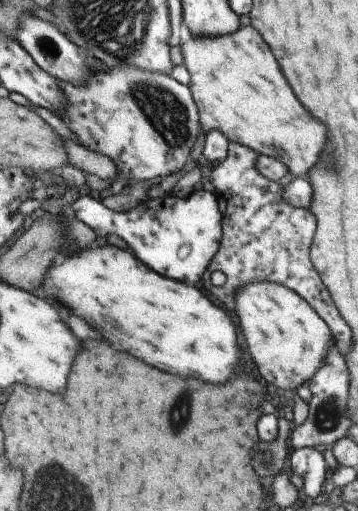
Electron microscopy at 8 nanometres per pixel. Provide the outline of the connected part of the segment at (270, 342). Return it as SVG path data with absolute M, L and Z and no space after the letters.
M261 282L238 292L236 314L248 340L248 348L262 376L277 389L293 390L313 380L322 369L333 336L327 324L319 318L301 295L279 283Z

